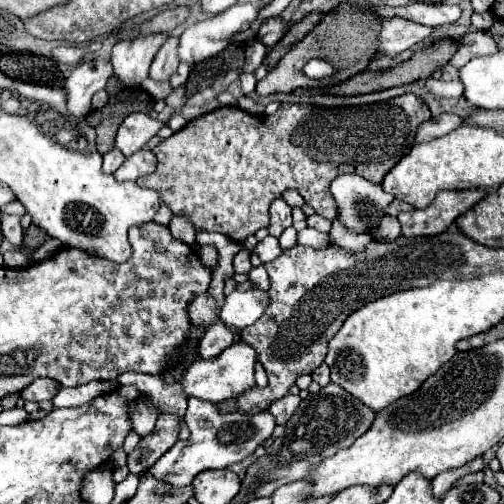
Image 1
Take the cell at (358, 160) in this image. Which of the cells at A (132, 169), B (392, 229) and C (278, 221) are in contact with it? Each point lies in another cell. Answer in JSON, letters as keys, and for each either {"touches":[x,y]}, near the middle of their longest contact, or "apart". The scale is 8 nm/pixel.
{"A":{"touches":[155,166]},"B":"apart","C":{"touches":[268,209]}}

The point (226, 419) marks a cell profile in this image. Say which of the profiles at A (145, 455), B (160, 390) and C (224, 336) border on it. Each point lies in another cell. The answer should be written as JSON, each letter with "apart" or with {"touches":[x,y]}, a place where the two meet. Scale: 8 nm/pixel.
{"A":{"touches":[162,456]},"B":{"touches":[185,423]},"C":"apart"}

